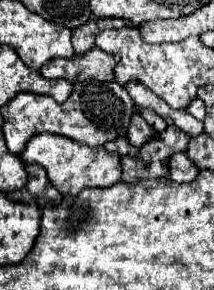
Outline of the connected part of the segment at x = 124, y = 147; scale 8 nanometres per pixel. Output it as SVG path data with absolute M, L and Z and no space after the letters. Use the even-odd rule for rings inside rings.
M118 138L118 140L106 142L106 144L104 144L104 148L106 148L108 152L118 152L120 156L126 156L126 154L136 156L136 154L138 154L138 148L134 148L126 138Z

